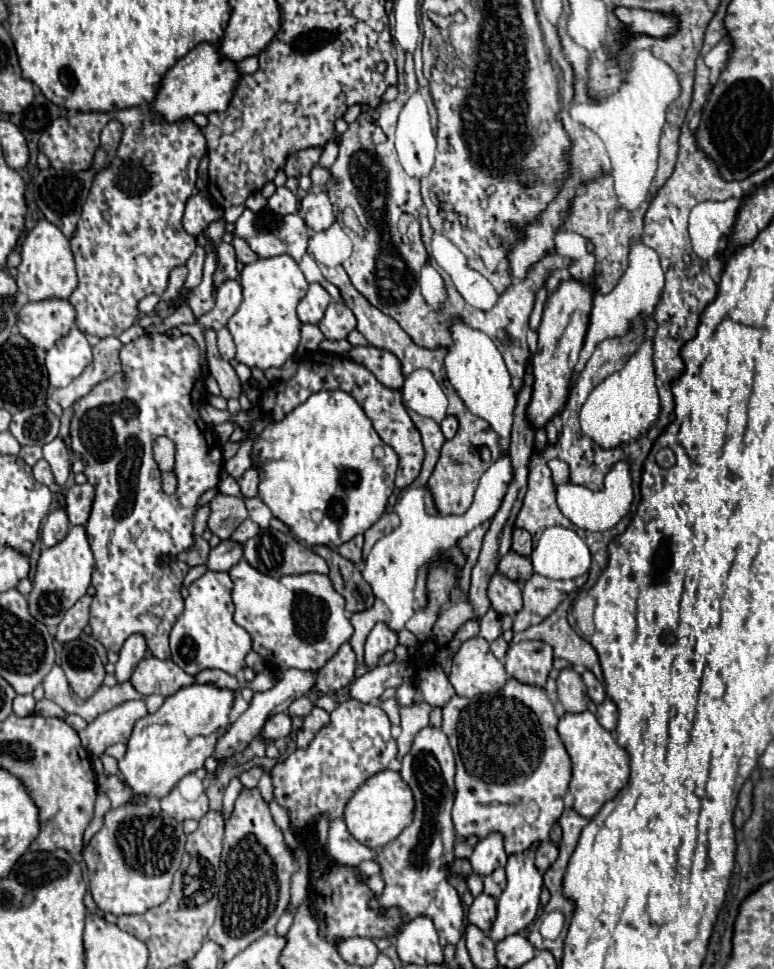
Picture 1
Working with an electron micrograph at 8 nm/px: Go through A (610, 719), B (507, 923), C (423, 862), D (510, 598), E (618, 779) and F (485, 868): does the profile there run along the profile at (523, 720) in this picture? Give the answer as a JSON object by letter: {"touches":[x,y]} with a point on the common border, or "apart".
{"A":"apart","B":{"touches":[519,852]},"C":{"touches":[454,775]},"D":"apart","E":{"touches":[567,754]},"F":{"touches":[502,838]}}

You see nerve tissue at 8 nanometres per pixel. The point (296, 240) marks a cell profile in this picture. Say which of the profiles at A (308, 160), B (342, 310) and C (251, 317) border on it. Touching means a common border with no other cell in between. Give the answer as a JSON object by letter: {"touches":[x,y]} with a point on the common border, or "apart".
{"A":"apart","B":"apart","C":{"touches":[280,255]}}

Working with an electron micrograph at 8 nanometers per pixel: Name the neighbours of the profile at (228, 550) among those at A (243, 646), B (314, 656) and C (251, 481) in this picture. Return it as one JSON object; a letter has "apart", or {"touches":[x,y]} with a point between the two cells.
{"A":{"touches":[217,571]},"B":{"touches":[234,565]},"C":"apart"}

